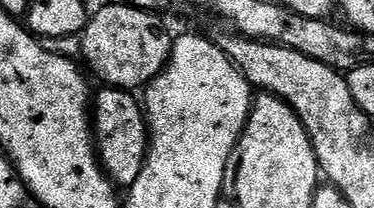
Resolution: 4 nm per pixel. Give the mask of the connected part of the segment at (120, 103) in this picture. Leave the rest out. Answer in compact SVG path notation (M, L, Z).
M103 88L93 98L93 133L95 144L99 152L108 178L119 188L130 188L141 176L141 168L147 162L147 148L149 145L149 127L144 107L134 93Z

